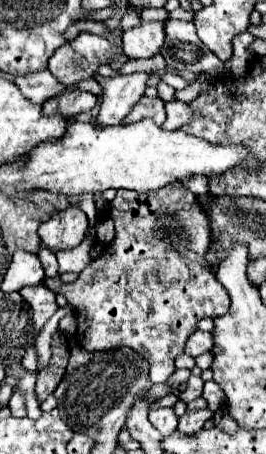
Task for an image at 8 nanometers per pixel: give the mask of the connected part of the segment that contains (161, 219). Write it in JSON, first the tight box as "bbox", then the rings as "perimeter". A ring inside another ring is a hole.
{"bbox":[43,183,230,383],"perimeter":[[[181,183],[165,185],[155,193],[117,191],[109,203],[109,217],[115,221],[115,239],[91,265],[77,277],[75,283],[61,283],[59,277],[43,281],[55,293],[67,297],[79,321],[77,341],[87,351],[109,351],[131,347],[149,363],[149,381],[165,383],[175,371],[175,357],[183,353],[185,341],[197,331],[197,321],[203,317],[219,317],[227,313],[230,297],[215,273],[205,267],[205,251],[209,249],[207,215],[197,203],[197,197]]]}

